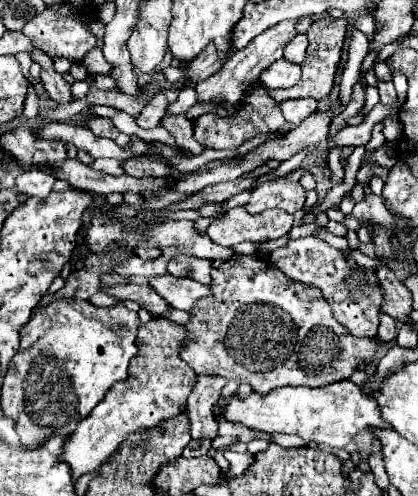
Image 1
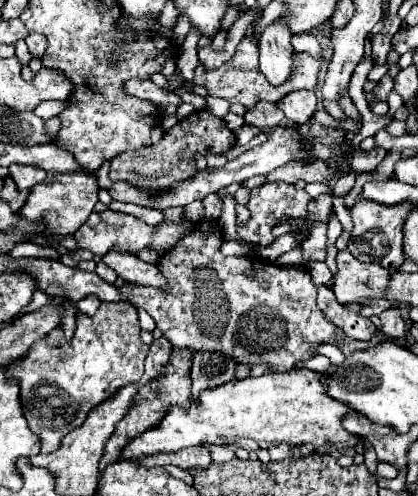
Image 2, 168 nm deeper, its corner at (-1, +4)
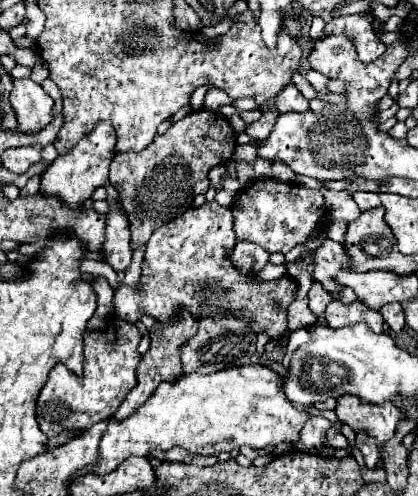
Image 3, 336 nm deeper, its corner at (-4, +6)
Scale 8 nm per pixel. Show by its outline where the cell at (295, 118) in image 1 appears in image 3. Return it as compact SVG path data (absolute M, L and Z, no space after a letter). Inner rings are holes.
M288 84L276 96L274 102L276 102L276 108L280 114L284 114L284 112L308 112L310 110L310 102L302 96L302 92L294 84Z

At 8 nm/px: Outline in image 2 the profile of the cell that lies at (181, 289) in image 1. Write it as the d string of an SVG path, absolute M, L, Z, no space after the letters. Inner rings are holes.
M109 250L103 258L103 262L117 272L125 282L133 284L149 284L149 286L165 286L165 278L157 272L153 264L147 264L139 260L131 252L119 252L119 250Z

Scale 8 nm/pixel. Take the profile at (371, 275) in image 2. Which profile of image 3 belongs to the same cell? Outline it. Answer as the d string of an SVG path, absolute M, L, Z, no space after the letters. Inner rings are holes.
M328 240L324 246L314 250L314 262L314 280L318 280L328 292L342 290L336 282L336 274L348 270L348 254L344 254L344 244Z

